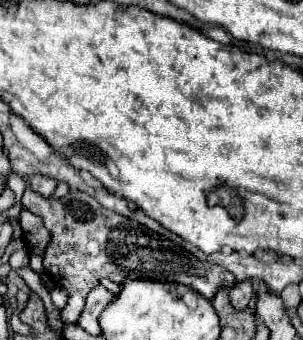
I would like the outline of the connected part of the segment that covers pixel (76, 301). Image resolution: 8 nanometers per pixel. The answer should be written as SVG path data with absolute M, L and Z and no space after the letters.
M26 188L22 196L22 206L32 214L40 216L52 236L44 252L44 272L54 284L62 286L70 294L70 300L62 310L64 324L72 324L78 320L86 294L98 284L100 278L110 278L116 284L120 284L126 276L180 282L200 292L208 300L214 298L218 288L234 282L232 274L228 274L222 266L200 262L176 242L144 226L138 228L132 224L132 220L102 208L96 198L88 196L86 192L68 192L64 198L42 198L32 188Z

